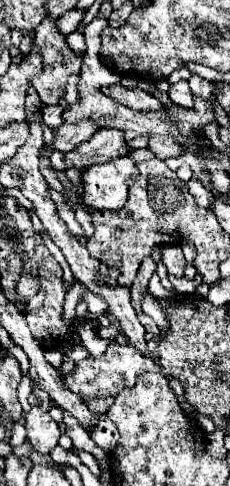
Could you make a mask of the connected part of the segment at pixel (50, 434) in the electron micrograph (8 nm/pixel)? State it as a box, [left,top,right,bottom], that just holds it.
[25,409,61,455]

